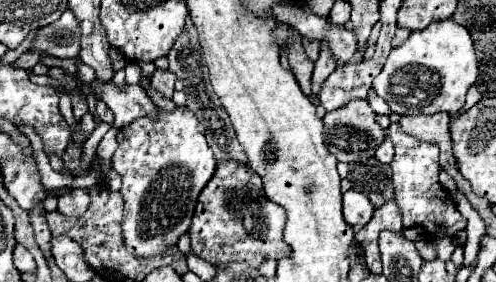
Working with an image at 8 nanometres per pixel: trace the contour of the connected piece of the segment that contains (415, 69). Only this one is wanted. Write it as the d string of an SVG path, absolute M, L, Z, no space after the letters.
M443 19L421 31L413 31L401 47L395 47L389 53L383 71L375 77L373 89L397 115L431 115L439 111L455 115L465 105L467 89L477 81L477 75L479 61L471 33L465 25Z

